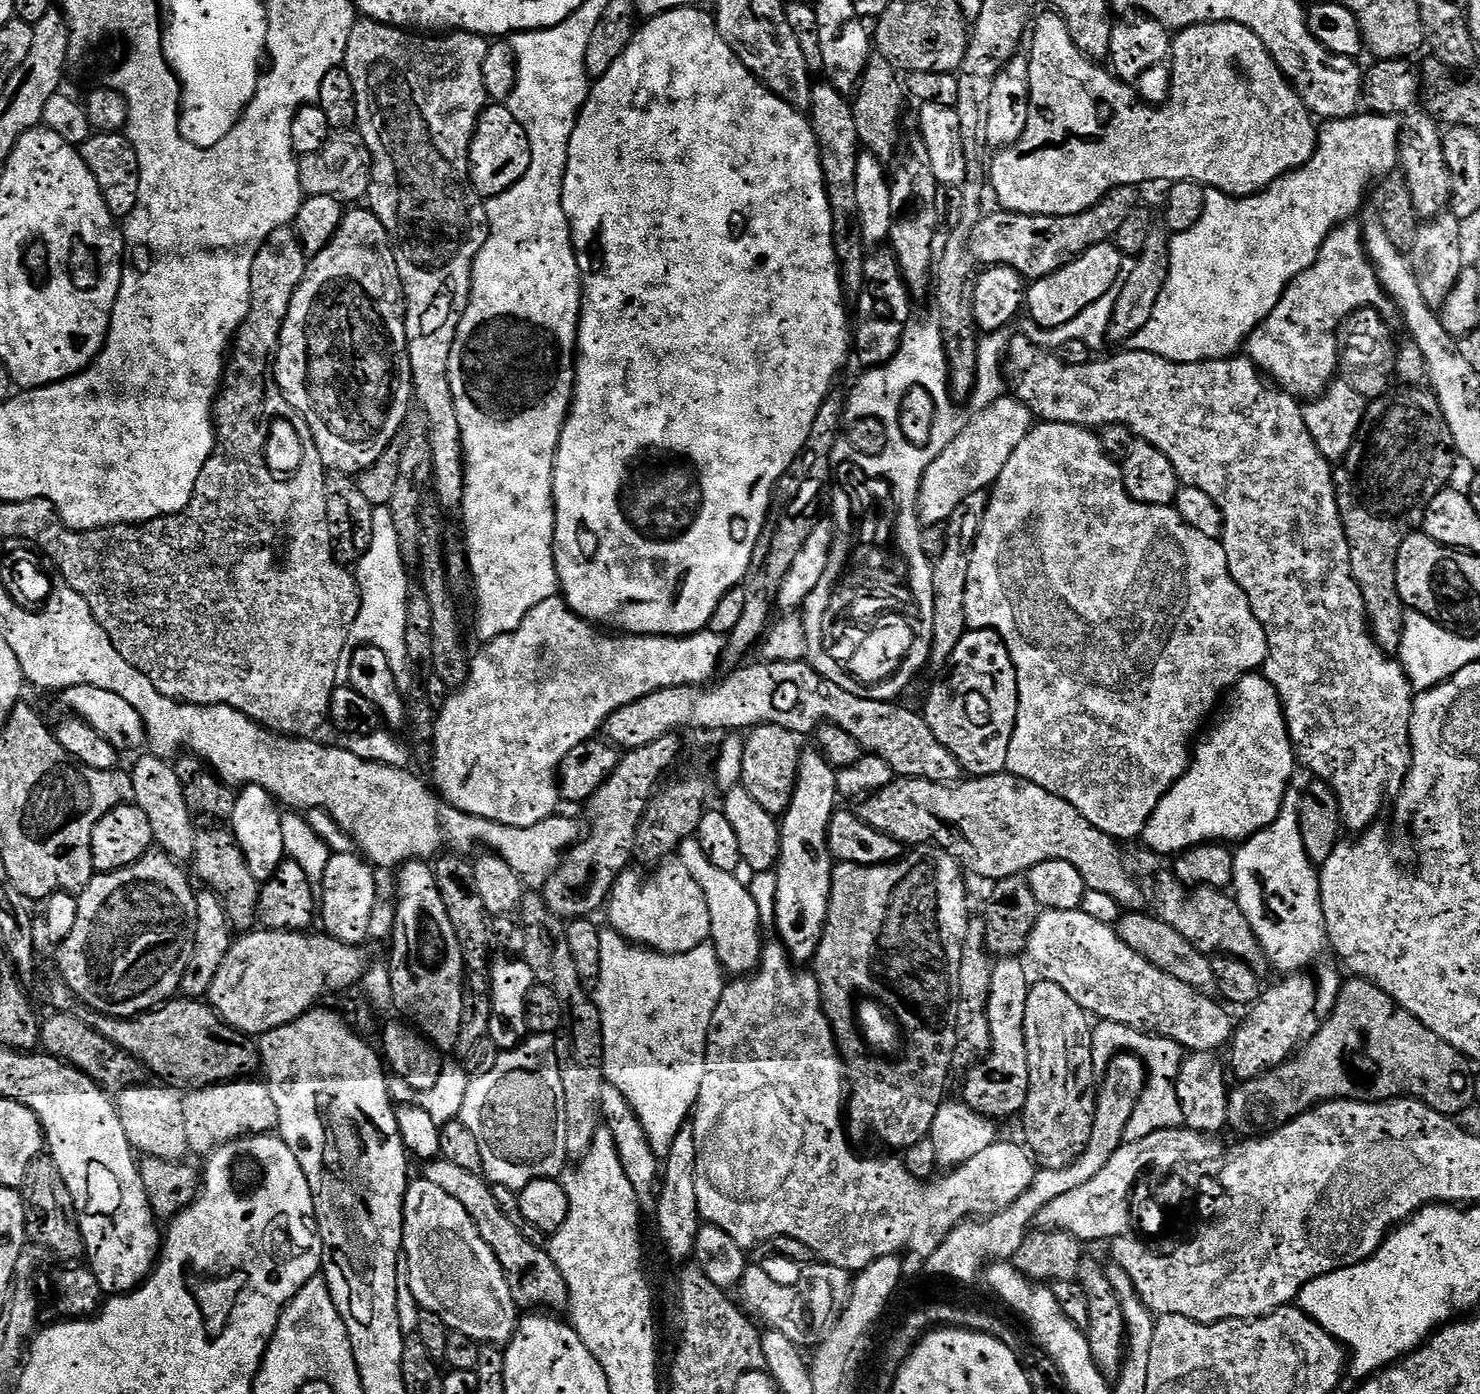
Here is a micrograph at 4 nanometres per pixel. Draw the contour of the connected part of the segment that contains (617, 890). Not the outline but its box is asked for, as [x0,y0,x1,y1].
[606,862,712,952]

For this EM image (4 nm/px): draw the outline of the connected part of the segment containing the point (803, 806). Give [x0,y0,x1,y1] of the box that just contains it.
[775,750,840,964]

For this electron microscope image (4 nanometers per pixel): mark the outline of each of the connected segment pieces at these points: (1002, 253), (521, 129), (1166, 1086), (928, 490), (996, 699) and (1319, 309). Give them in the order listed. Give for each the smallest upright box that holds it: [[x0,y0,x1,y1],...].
[[972,186,1137,278],[470,102,532,198],[1112,1027,1186,1141],[920,394,1032,525],[930,637,1020,776],[1246,222,1378,397]]

